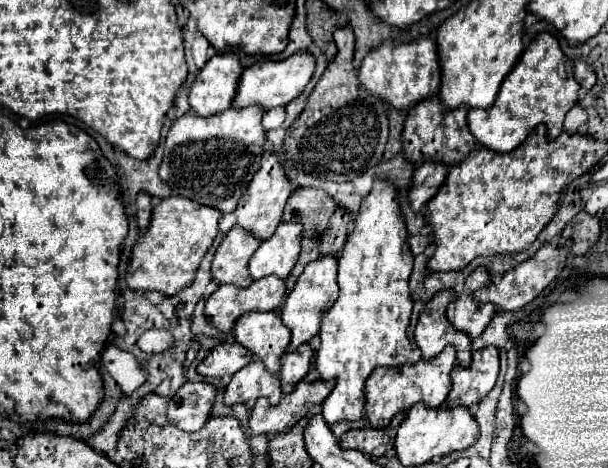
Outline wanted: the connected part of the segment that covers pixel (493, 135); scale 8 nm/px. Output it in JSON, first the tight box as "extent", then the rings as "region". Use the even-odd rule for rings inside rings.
{"extent":[469,32,581,153],"region":[[[543,32],[525,48],[513,72],[503,80],[495,102],[489,108],[469,110],[469,130],[479,144],[497,153],[508,153],[519,146],[533,132],[535,124],[545,124],[547,136],[557,138],[563,132],[565,114],[577,102],[579,88],[581,86],[573,78],[573,64],[563,54],[559,40]]]}

